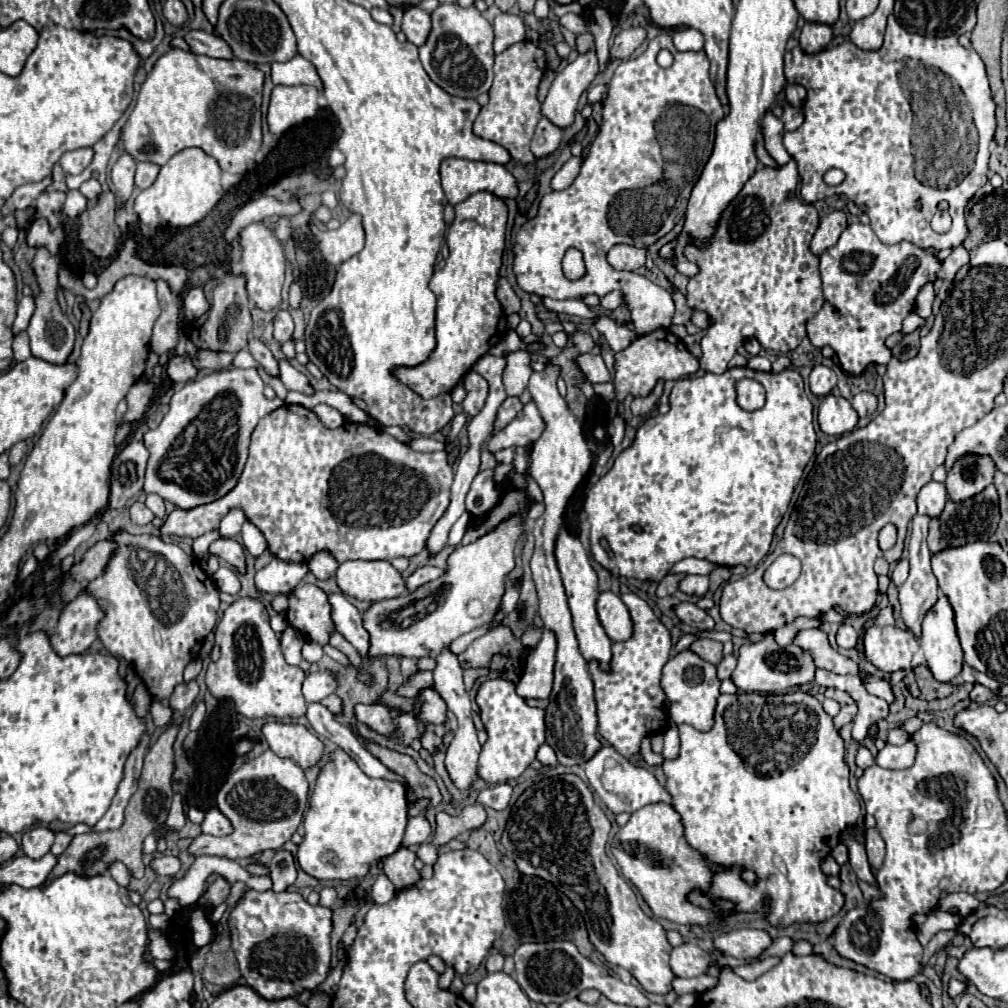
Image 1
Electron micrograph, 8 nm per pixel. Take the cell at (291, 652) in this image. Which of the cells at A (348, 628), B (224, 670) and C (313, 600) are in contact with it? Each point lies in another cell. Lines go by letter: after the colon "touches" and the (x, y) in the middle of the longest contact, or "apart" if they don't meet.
A: apart
B: touches (283, 654)
C: touches (298, 631)

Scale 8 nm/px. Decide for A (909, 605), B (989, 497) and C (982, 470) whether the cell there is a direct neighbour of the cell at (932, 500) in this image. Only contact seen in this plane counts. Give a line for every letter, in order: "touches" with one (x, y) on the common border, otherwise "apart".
A: touches (924, 515)
B: touches (941, 511)
C: touches (946, 490)

